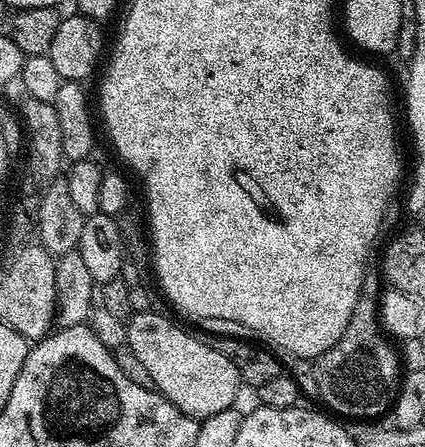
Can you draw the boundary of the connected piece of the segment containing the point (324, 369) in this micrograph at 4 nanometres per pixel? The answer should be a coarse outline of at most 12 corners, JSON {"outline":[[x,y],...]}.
{"outline":[[379,273],[314,384],[339,417],[389,413],[398,356],[380,323]]}

